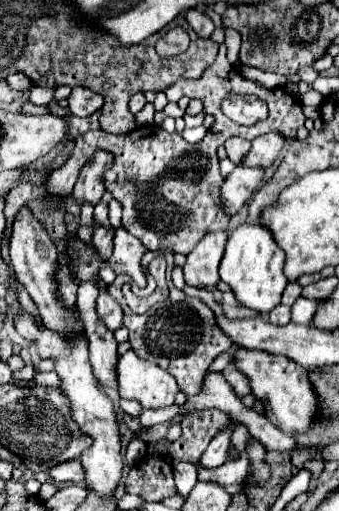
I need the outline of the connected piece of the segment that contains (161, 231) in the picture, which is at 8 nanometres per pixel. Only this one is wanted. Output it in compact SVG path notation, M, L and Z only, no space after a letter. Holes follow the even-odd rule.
M220 45L216 63L212 63L202 79L196 81L178 81L176 85L168 87L166 97L192 97L200 99L206 114L214 117L212 129L206 133L206 137L198 143L186 143L178 133L166 133L162 127L150 125L150 127L138 127L124 135L112 135L106 131L86 131L80 137L76 137L76 147L66 161L64 167L54 171L48 177L46 193L50 197L68 197L74 189L74 183L80 175L80 169L94 157L96 151L108 151L114 155L112 167L104 173L104 185L106 191L112 193L116 201L124 207L122 225L126 231L130 231L134 237L138 237L146 249L168 249L172 253L184 253L188 255L198 241L212 231L226 229L228 217L218 207L220 201L220 185L222 175L218 169L218 147L224 145L224 141L232 135L240 135L246 139L256 139L264 133L278 131L284 137L296 137L298 127L304 125L306 117L302 113L300 99L296 95L290 95L286 89L264 89L256 81L242 77L226 59L226 45ZM228 95L256 95L262 101L268 103L270 115L268 119L259 121L253 126L242 126L232 123L228 117L220 113L220 103Z

